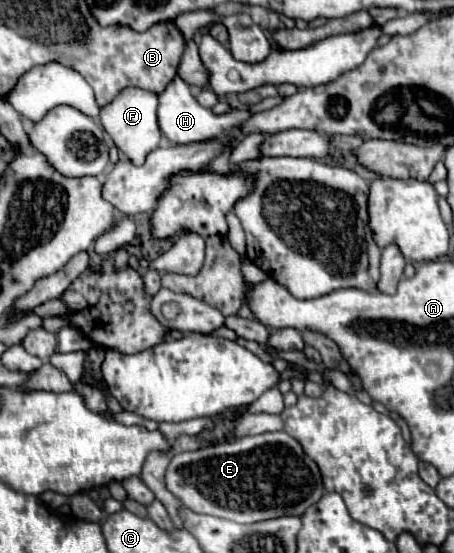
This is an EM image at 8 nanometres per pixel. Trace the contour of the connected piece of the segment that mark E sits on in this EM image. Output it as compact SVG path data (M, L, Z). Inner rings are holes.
M285 431L261 433L229 443L215 443L197 451L177 453L167 467L165 483L187 509L237 523L299 517L323 495L317 465Z

